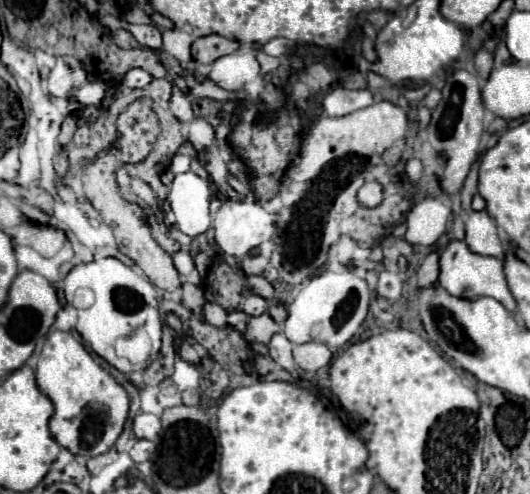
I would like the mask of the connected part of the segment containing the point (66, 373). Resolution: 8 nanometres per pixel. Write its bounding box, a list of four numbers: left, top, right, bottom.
[36,331,130,457]

